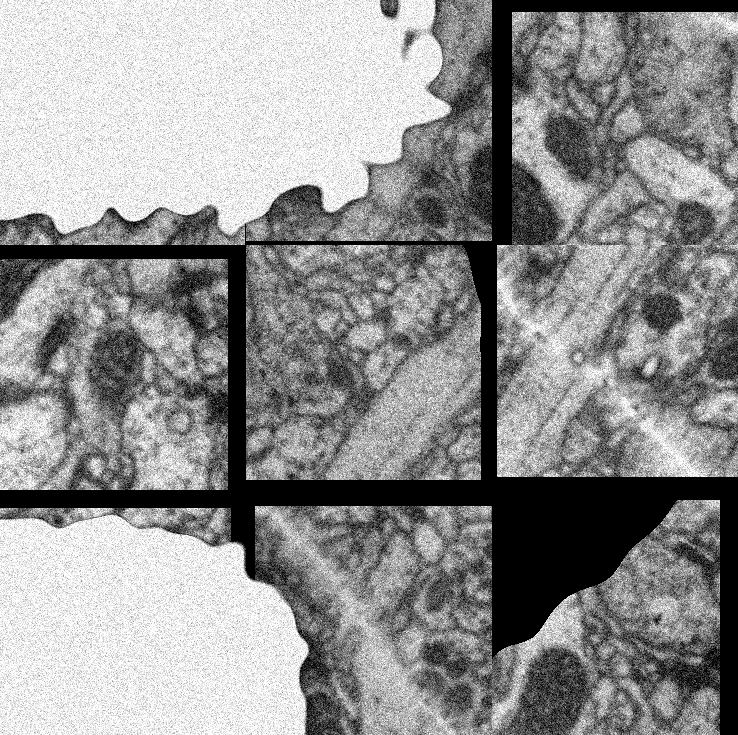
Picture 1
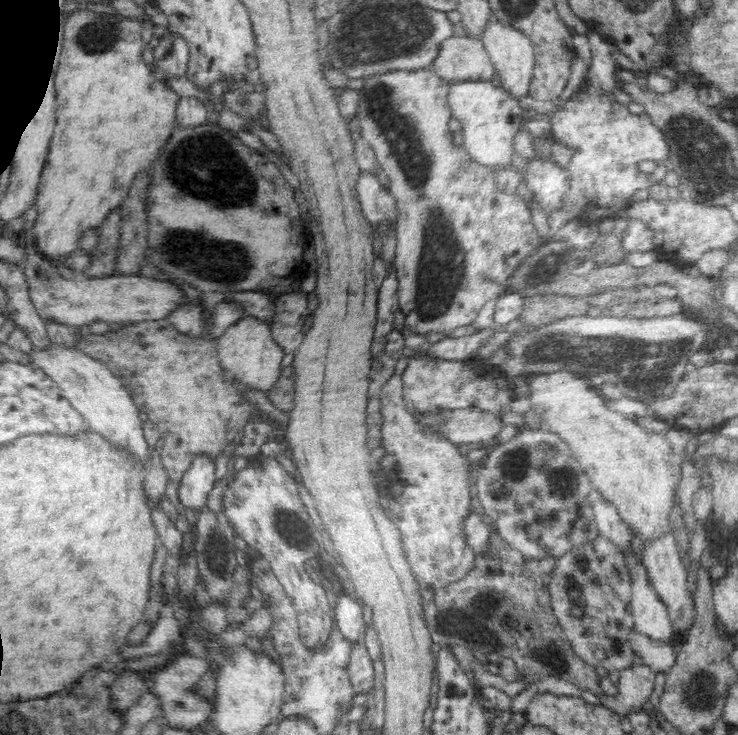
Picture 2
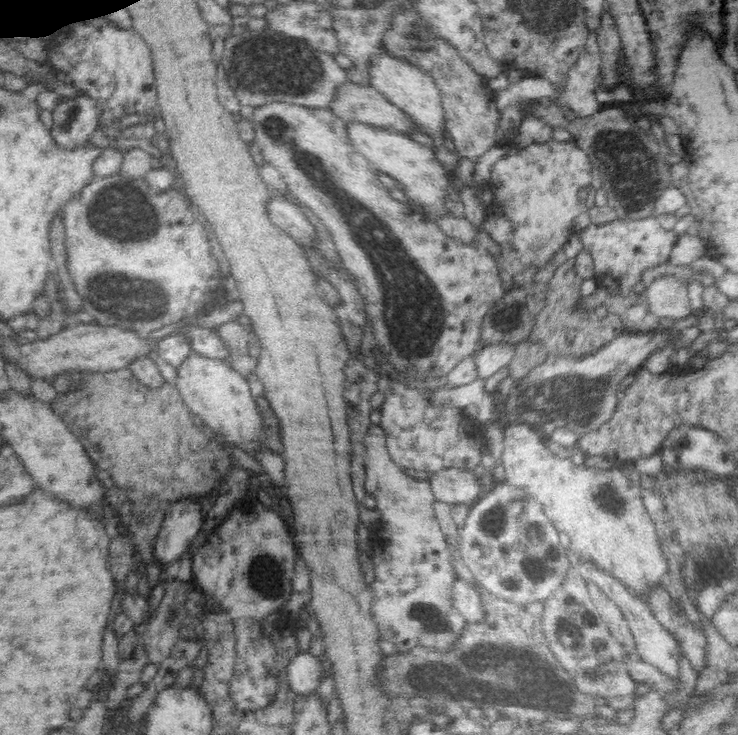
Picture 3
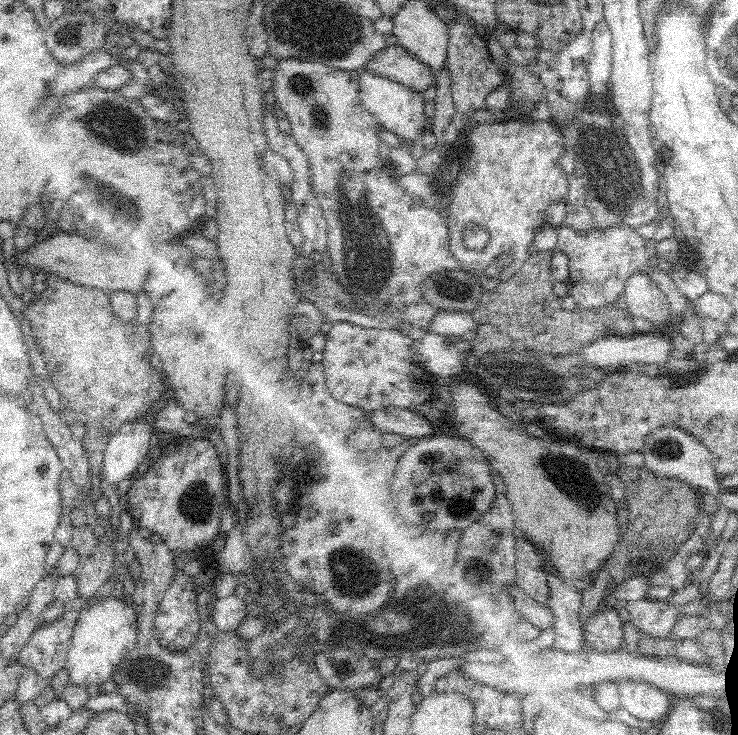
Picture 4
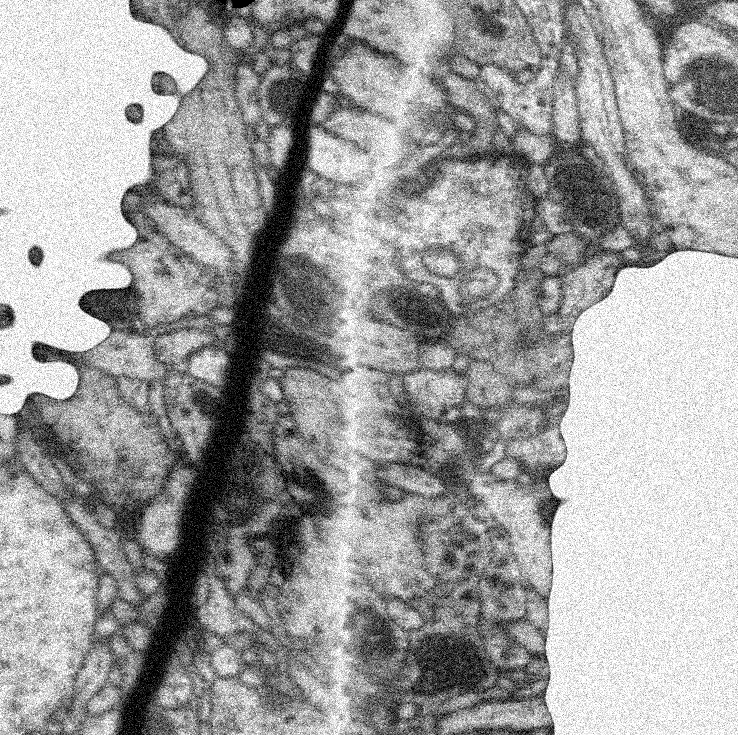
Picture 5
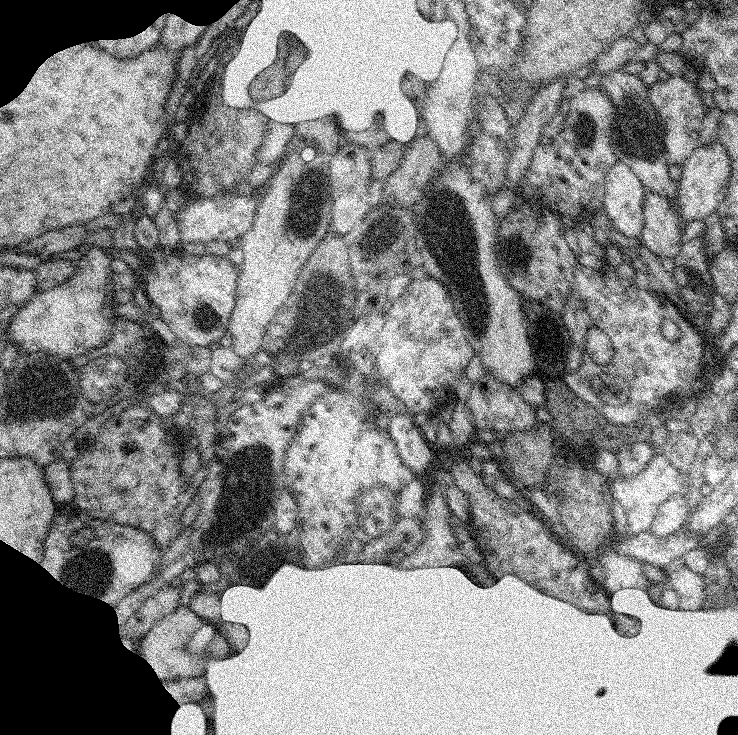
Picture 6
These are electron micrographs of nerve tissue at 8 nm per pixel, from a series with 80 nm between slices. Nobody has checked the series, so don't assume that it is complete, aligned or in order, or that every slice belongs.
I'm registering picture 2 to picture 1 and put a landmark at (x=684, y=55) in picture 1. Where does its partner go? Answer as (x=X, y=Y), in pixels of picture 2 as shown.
(x=175, y=386)

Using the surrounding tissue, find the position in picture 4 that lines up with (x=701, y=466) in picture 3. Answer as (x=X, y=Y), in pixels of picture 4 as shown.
(x=681, y=476)

